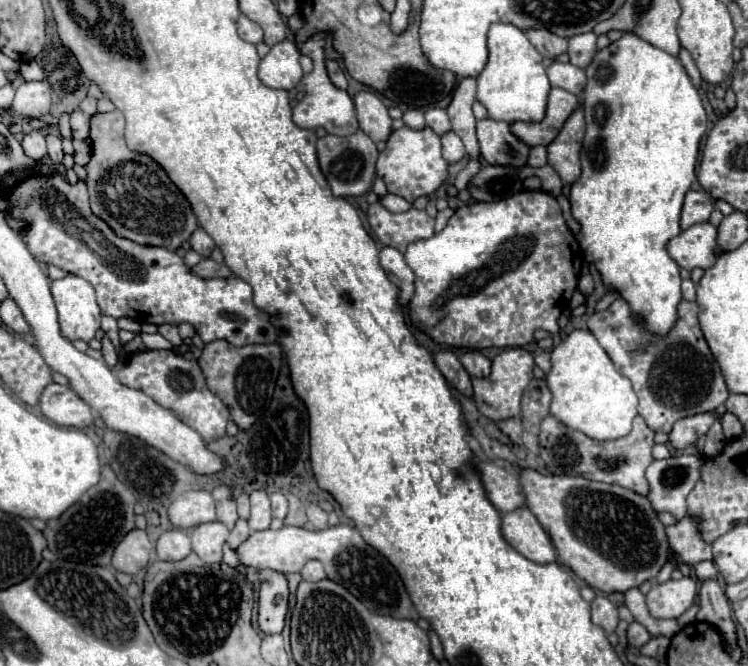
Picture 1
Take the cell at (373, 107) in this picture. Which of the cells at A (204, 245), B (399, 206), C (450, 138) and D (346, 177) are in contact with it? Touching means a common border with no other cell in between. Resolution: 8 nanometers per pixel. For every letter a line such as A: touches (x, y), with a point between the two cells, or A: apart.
A: apart
B: apart
C: apart
D: touches (367, 135)

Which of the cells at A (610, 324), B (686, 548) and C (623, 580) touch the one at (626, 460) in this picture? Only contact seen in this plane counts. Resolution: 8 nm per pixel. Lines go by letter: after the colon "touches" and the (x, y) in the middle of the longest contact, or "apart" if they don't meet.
A: touches (646, 422)
B: apart
C: touches (599, 481)

